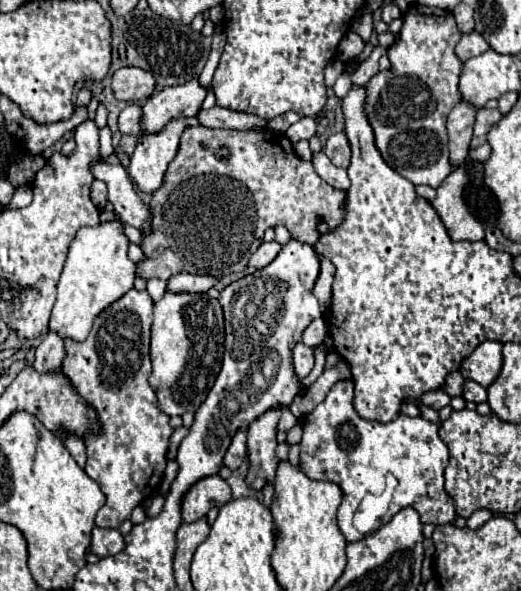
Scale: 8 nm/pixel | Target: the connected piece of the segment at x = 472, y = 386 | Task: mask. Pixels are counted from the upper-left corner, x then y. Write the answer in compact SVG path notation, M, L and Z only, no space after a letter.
M466 380L464 382L464 400L472 400L476 404L480 402L486 402L486 388L482 388L478 382L474 380Z

